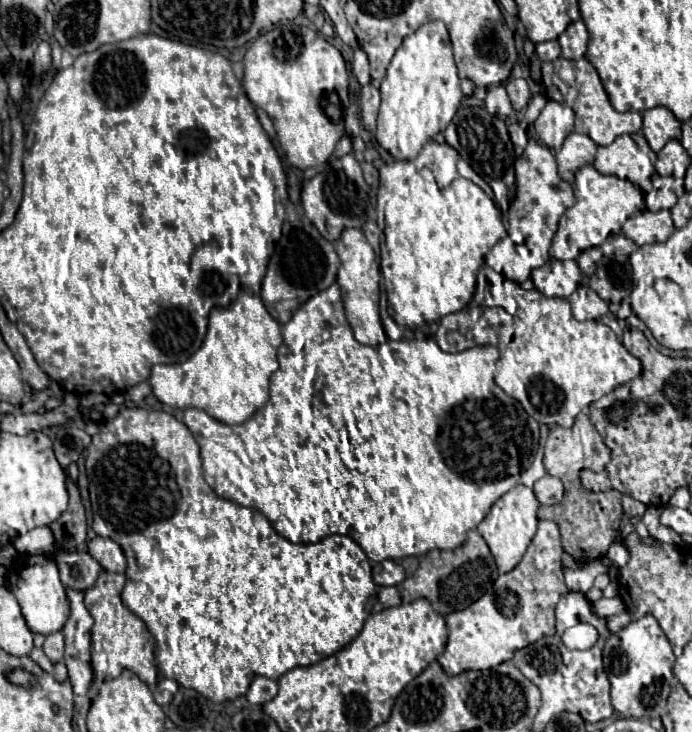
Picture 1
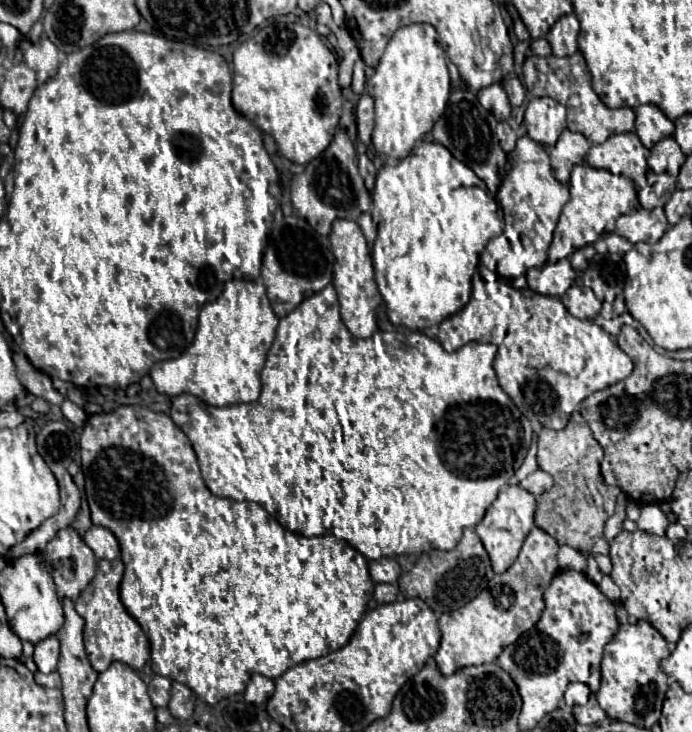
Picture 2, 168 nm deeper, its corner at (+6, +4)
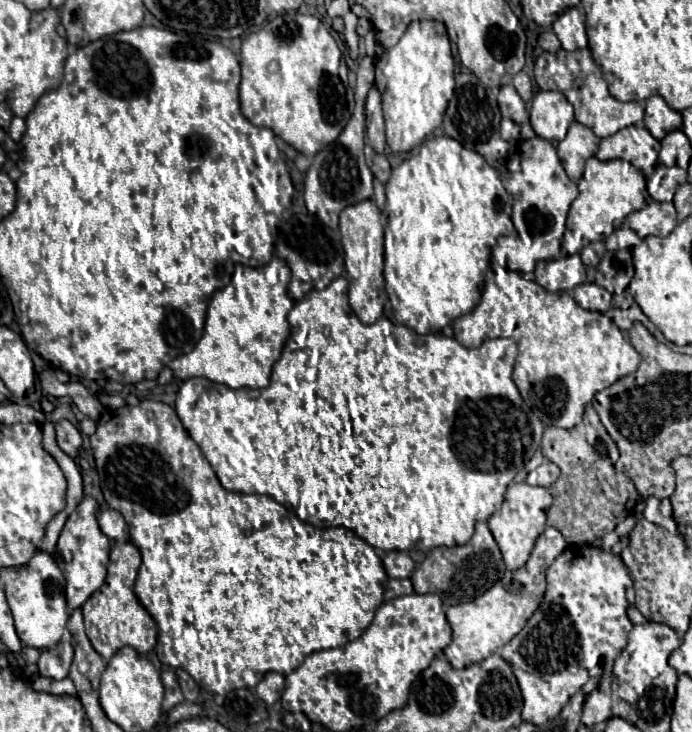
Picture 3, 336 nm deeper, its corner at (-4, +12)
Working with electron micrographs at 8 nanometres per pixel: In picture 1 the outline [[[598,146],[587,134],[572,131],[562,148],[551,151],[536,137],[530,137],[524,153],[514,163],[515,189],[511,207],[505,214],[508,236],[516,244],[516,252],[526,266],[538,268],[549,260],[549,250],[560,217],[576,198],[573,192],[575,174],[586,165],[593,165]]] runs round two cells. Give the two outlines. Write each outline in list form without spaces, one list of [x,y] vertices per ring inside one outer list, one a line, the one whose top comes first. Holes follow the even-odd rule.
[[[572,131],[562,143],[562,148],[554,152],[559,176],[569,182],[570,185],[573,185],[576,172],[586,165],[593,165],[597,149],[598,146],[590,136]]]
[[[530,137],[524,153],[514,163],[515,189],[511,207],[505,214],[508,236],[516,244],[516,252],[526,266],[538,268],[549,260],[549,250],[560,217],[576,198],[573,185],[559,176],[555,153],[536,137]]]

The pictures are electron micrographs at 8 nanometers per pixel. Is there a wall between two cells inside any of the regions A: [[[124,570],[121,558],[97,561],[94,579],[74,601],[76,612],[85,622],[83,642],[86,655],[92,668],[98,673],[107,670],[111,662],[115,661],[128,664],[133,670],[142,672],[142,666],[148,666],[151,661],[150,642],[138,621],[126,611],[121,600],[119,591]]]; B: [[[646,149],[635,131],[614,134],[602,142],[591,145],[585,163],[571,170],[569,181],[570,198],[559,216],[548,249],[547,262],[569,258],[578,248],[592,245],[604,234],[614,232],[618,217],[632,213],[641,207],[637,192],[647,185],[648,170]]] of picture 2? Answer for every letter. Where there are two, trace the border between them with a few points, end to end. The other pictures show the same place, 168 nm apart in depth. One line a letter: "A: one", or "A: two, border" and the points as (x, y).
A: one
B: two, border (585, 163), (592, 167), (603, 168), (616, 174), (625, 175), (638, 189)

